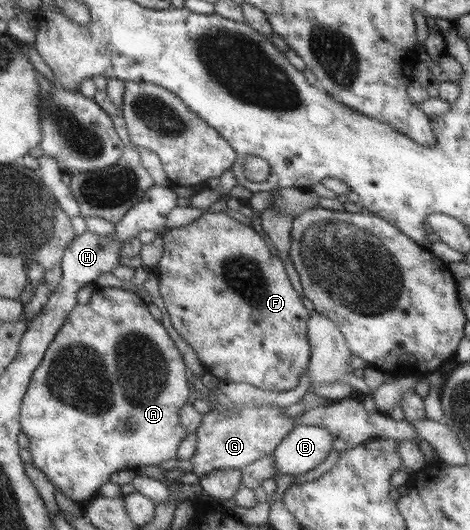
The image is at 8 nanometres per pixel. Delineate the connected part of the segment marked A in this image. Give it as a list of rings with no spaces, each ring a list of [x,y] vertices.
[[[115,287],[97,288],[92,292],[91,300],[87,304],[76,304],[69,313],[67,320],[61,325],[59,332],[51,341],[41,364],[33,371],[31,380],[23,396],[20,408],[20,426],[23,434],[29,437],[29,450],[32,455],[32,466],[39,468],[55,489],[61,489],[65,496],[68,496],[75,503],[84,505],[97,496],[96,492],[101,490],[103,484],[107,484],[110,476],[115,472],[139,470],[144,466],[156,466],[166,460],[176,458],[177,449],[183,439],[188,436],[187,430],[181,426],[179,420],[180,409],[187,403],[191,392],[187,385],[190,376],[188,368],[183,363],[183,357],[175,342],[169,337],[163,323],[155,320],[147,309],[148,303],[139,294],[132,290],[124,290]]]

